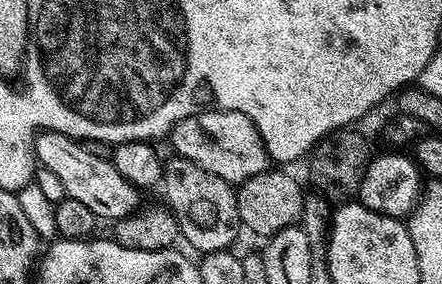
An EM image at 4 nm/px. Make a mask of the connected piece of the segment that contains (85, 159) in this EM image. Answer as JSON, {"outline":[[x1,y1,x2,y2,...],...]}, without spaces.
{"outline":[[39,132,34,138,34,155,41,168,53,171,60,183,64,183,67,197,84,203,98,218,117,219,139,212,139,186,131,183,120,171,116,171,113,160,94,155,90,148,75,138,65,137,63,133]]}

